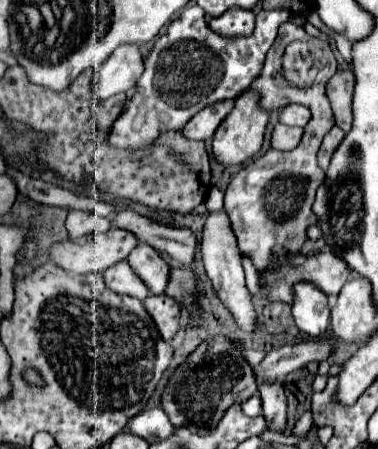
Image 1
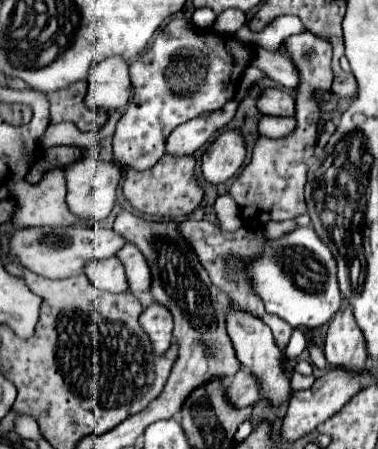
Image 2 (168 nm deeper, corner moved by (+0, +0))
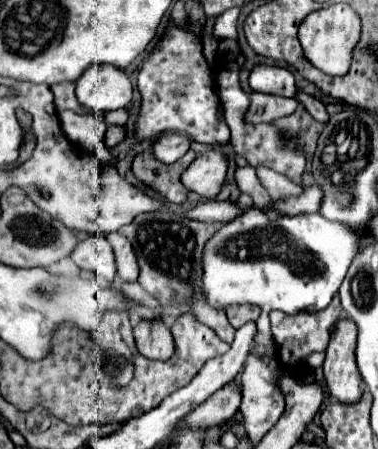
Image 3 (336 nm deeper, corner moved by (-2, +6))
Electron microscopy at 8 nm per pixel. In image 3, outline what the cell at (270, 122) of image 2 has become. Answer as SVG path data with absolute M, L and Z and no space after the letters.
M251 93L251 105L247 111L247 121L257 123L271 123L279 117L291 115L299 107L297 99L289 97L275 97L275 95L263 95L263 93Z

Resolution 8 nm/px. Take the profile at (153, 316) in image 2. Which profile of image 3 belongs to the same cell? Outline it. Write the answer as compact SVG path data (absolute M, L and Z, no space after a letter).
M139 321L135 325L135 341L147 359L169 359L173 355L173 335L163 321Z

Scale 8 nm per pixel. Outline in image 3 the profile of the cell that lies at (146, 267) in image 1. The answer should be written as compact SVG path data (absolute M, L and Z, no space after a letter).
M109 233L107 241L111 243L115 251L115 263L117 263L117 275L125 281L137 281L139 277L139 265L135 259L135 253L131 249L131 243L121 233Z

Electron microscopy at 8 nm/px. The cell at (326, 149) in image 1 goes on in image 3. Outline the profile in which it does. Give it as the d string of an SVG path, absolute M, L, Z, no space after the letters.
M297 93L297 101L311 113L313 119L317 119L319 123L327 123L329 121L329 113L325 109L325 103L311 97L311 95L305 95L305 93Z

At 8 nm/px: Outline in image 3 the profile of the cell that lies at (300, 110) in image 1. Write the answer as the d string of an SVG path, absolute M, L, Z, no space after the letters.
M257 65L249 75L249 85L257 93L275 93L279 97L295 97L295 77L281 67Z

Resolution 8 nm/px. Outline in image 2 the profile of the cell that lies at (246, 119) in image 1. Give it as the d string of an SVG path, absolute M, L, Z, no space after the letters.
M225 131L201 157L201 175L205 181L219 185L231 179L245 159L245 145L237 131Z

